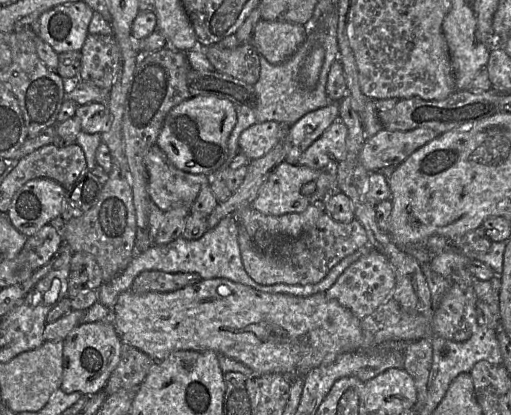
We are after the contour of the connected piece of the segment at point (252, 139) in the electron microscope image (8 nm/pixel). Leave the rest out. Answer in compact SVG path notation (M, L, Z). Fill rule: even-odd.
M276 121L257 122L241 133L240 149L250 161L261 158L283 141L285 127L291 126L283 126Z

